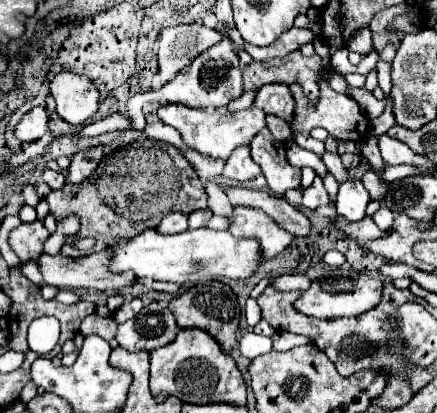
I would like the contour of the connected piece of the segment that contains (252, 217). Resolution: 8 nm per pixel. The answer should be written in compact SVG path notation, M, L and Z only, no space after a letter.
M233 207L233 213L227 219L231 221L229 231L235 237L257 239L257 243L261 243L261 261L273 259L293 241L291 233L283 231L271 217L267 217L259 209Z

